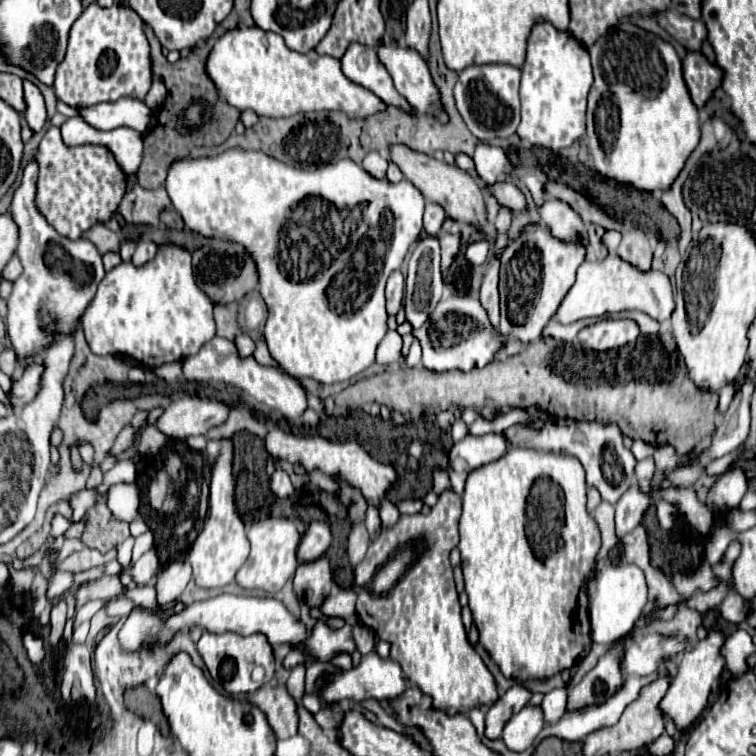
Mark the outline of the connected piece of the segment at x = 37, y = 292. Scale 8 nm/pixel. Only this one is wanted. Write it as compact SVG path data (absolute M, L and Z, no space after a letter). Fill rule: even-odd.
M31 158L29 164L23 168L21 184L15 190L13 202L11 202L11 214L13 214L13 218L19 226L17 254L19 254L21 264L23 264L23 274L13 284L13 292L9 296L9 316L7 316L7 320L9 320L9 338L13 342L13 348L15 348L15 354L17 354L19 362L25 354L41 352L43 346L47 346L47 342L51 342L49 332L43 330L45 324L51 326L51 328L55 324L57 330L73 330L79 316L89 306L91 298L94 298L99 282L105 276L101 254L89 240L85 240L85 238L69 240L69 238L57 234L47 224L45 216L39 212L39 208L35 204L37 174L39 174L37 160ZM49 246L67 248L67 254L71 256L71 260L75 264L81 264L87 270L87 274L89 274L87 282L79 282L77 276L71 270L59 270L59 268L49 266L45 262L45 250Z

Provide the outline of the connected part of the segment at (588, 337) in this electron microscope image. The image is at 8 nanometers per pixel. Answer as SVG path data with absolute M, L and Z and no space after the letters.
M601 320L579 332L583 346L589 346L597 352L611 350L635 342L639 336L639 326L635 320Z

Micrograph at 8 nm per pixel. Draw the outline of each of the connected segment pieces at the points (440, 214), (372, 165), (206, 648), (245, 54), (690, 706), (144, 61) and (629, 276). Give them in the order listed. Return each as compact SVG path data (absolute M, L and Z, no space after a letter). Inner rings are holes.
M429 202L429 204L427 204L427 210L425 210L425 216L423 216L425 232L431 234L431 236L439 234L439 230L441 230L445 218L447 218L447 216L445 216L445 210L443 210L439 204Z
M369 152L361 164L371 176L375 178L385 178L385 172L387 172L387 166L389 162L379 154L379 152Z
M203 632L201 640L197 642L197 650L203 656L203 662L209 670L209 674L211 674L211 678L231 694L255 692L261 684L269 682L275 676L273 650L271 650L271 646L267 646L267 638L263 638L263 634L241 636L241 634L235 634L235 632L223 632L223 634ZM255 666L261 666L265 670L263 682L255 682L251 678L251 672L253 672Z
M257 26L233 28L219 36L207 56L205 70L213 80L217 94L225 98L227 104L239 110L249 108L257 116L287 118L299 112L339 110L351 118L367 118L385 106L375 94L353 84L341 72L339 60L319 56L315 50L309 54L295 54L279 34L265 32Z
M711 628L707 632L707 638L695 642L691 648L685 650L681 664L679 664L679 672L673 678L663 702L661 702L661 710L665 714L665 718L671 718L677 724L679 736L695 722L695 718L705 710L707 706L707 698L709 692L713 688L713 684L719 680L719 674L725 666L725 658L721 656L721 646L725 644L725 634L717 628Z
M97 2L89 4L71 26L67 54L57 66L53 88L57 98L73 108L91 108L123 96L143 100L151 88L151 58L143 20L121 4L109 8L101 8Z
M609 254L603 260L585 260L577 270L577 282L563 298L561 306L557 308L553 320L561 324L571 324L581 318L591 316L603 316L603 314L615 314L623 310L641 310L647 312L651 318L665 322L669 320L675 304L673 304L673 290L669 284L669 278L663 272L657 270L637 270L629 262L623 262L617 254Z

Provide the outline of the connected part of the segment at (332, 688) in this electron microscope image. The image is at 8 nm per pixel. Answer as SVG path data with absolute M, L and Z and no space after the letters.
M369 652L367 656L361 656L361 660L355 668L345 670L341 674L331 674L331 684L323 690L323 700L341 702L341 700L351 698L355 702L363 702L363 700L391 702L391 700L399 698L401 694L405 694L407 688L409 688L409 680L401 672L399 662L395 662L391 658L379 658L375 652Z

